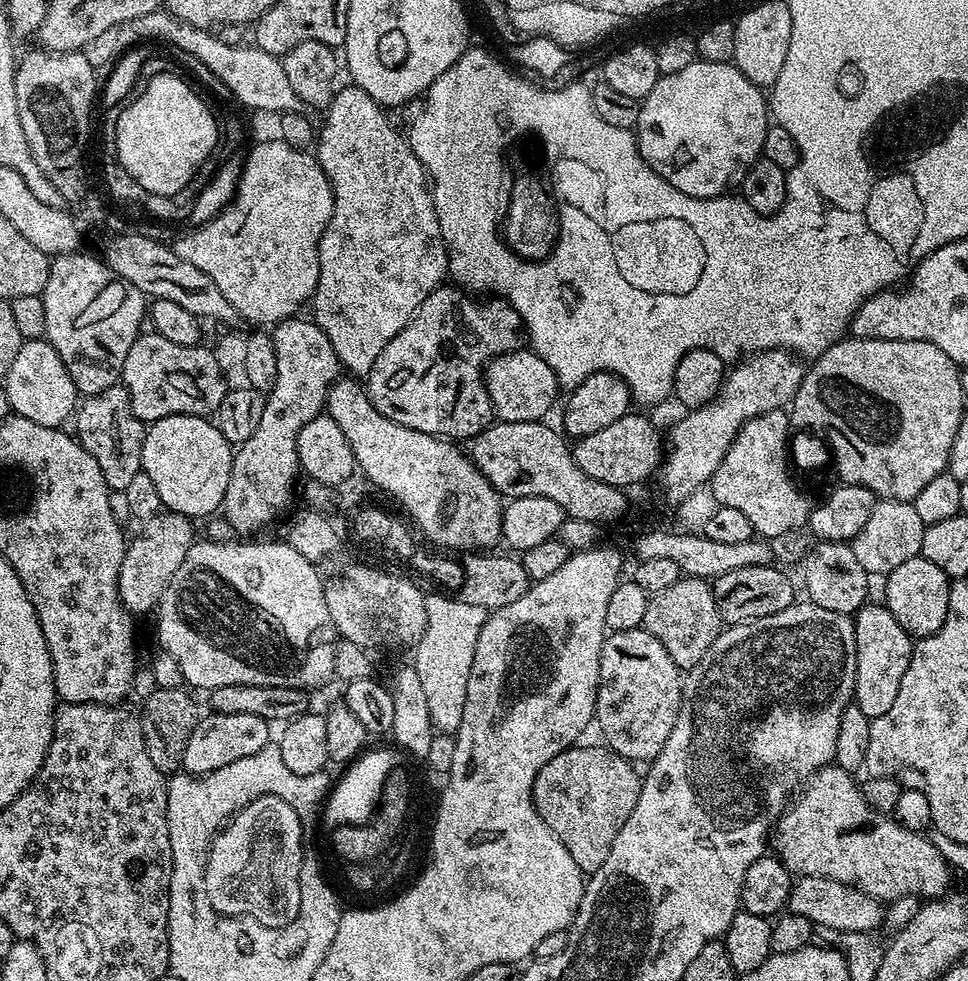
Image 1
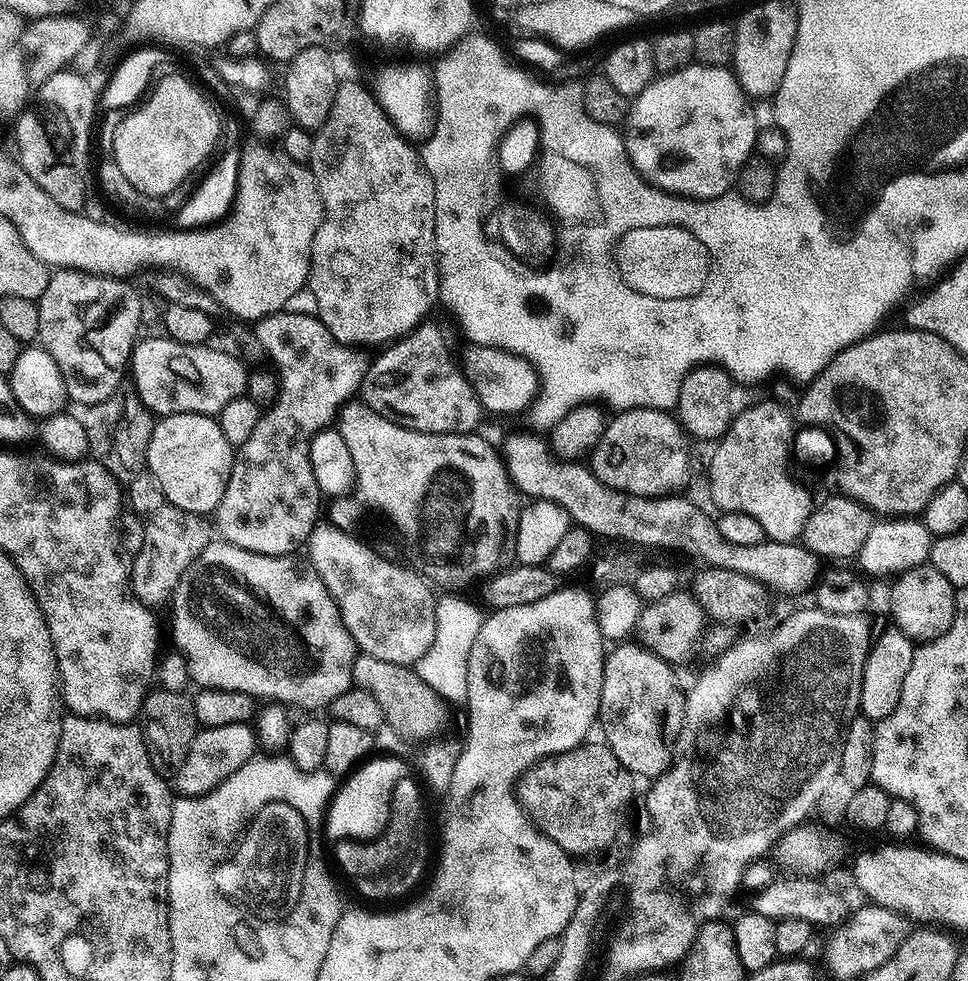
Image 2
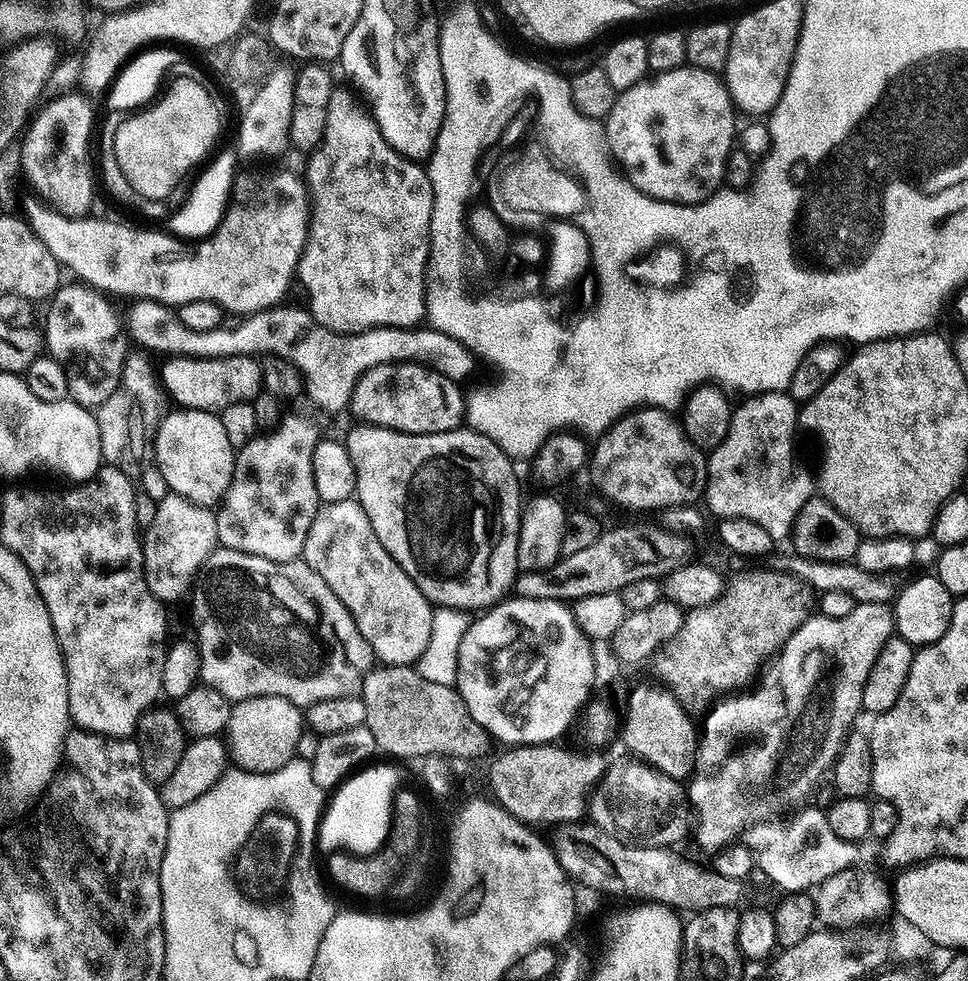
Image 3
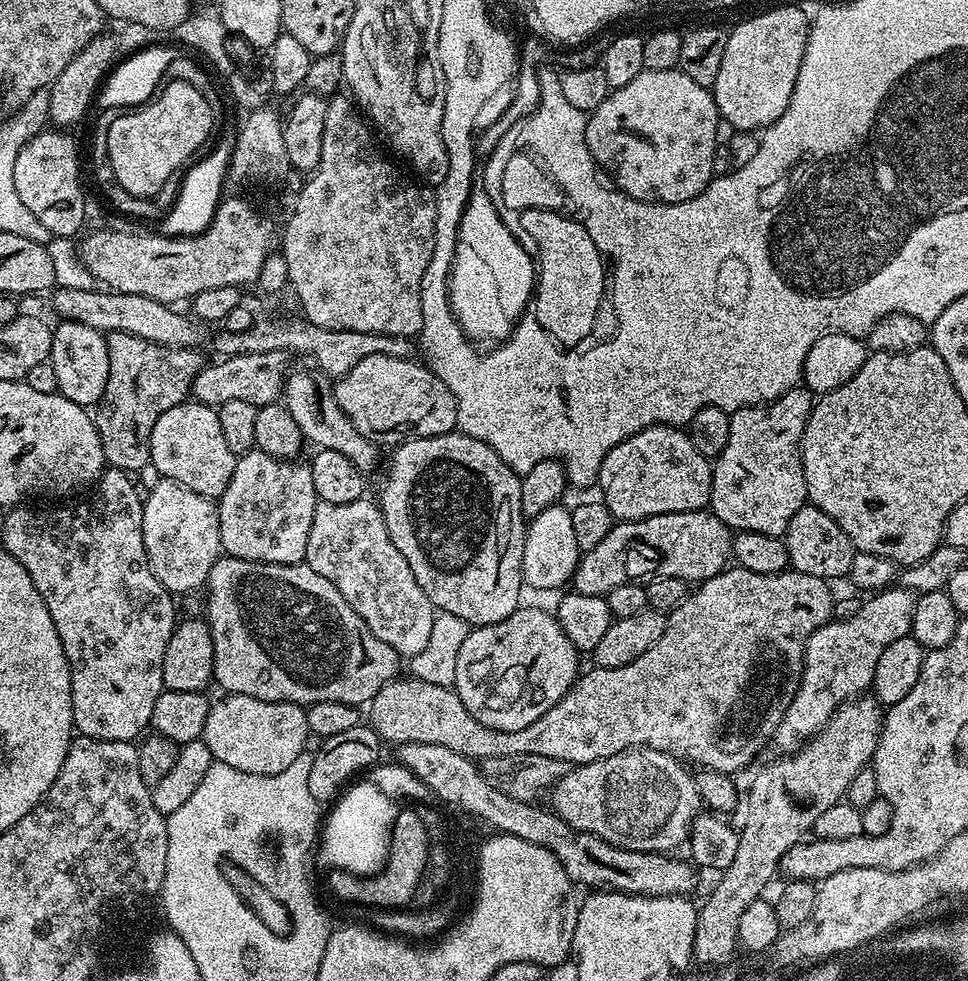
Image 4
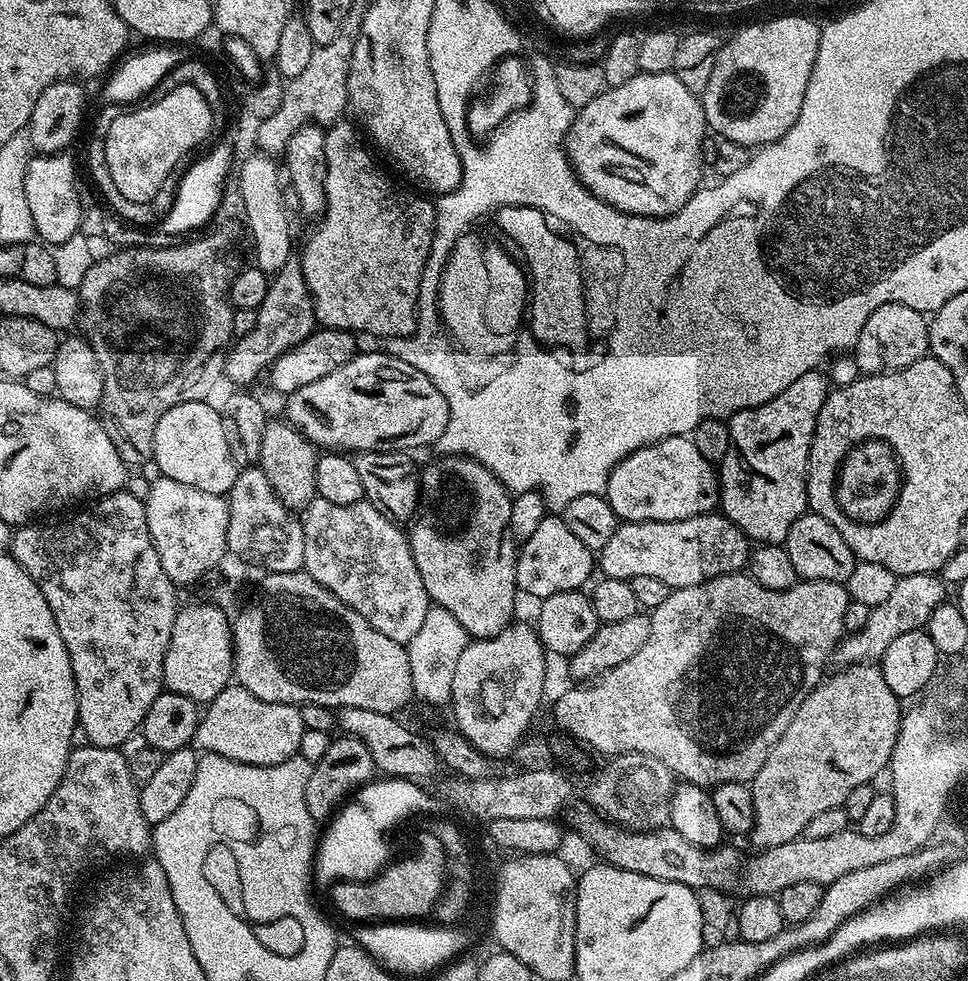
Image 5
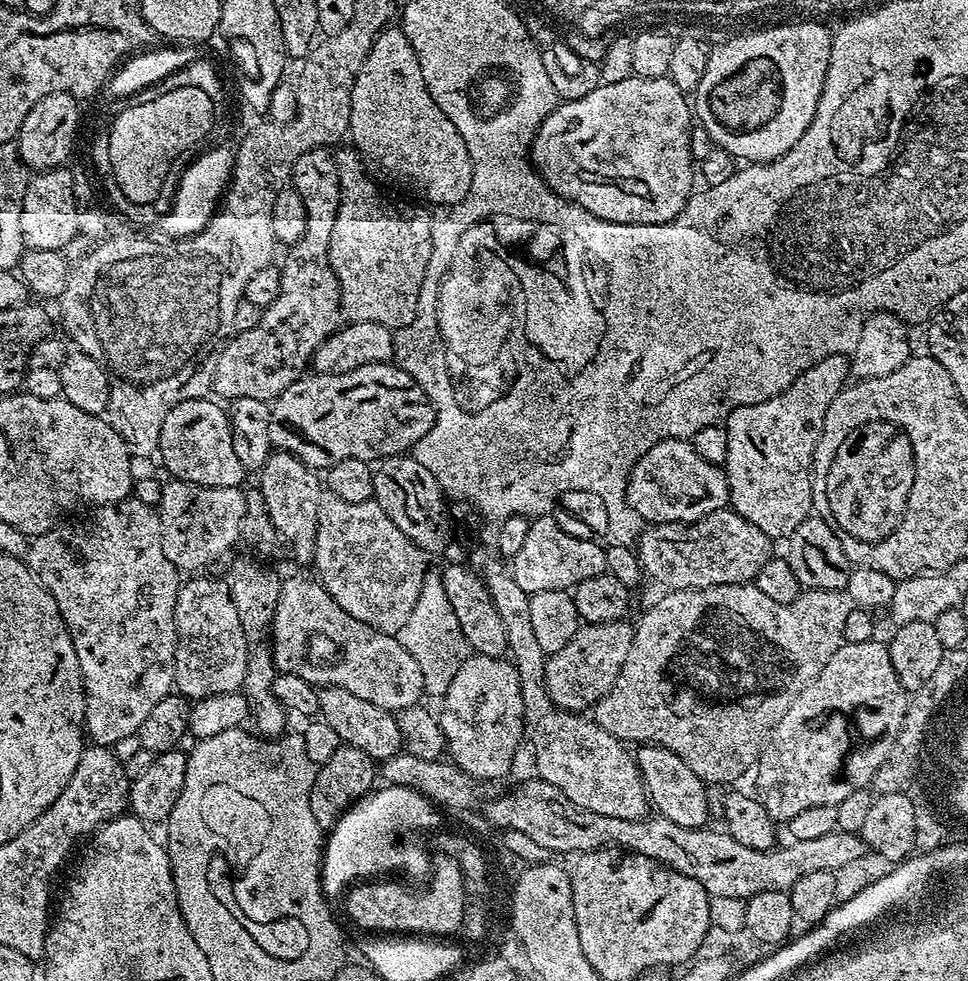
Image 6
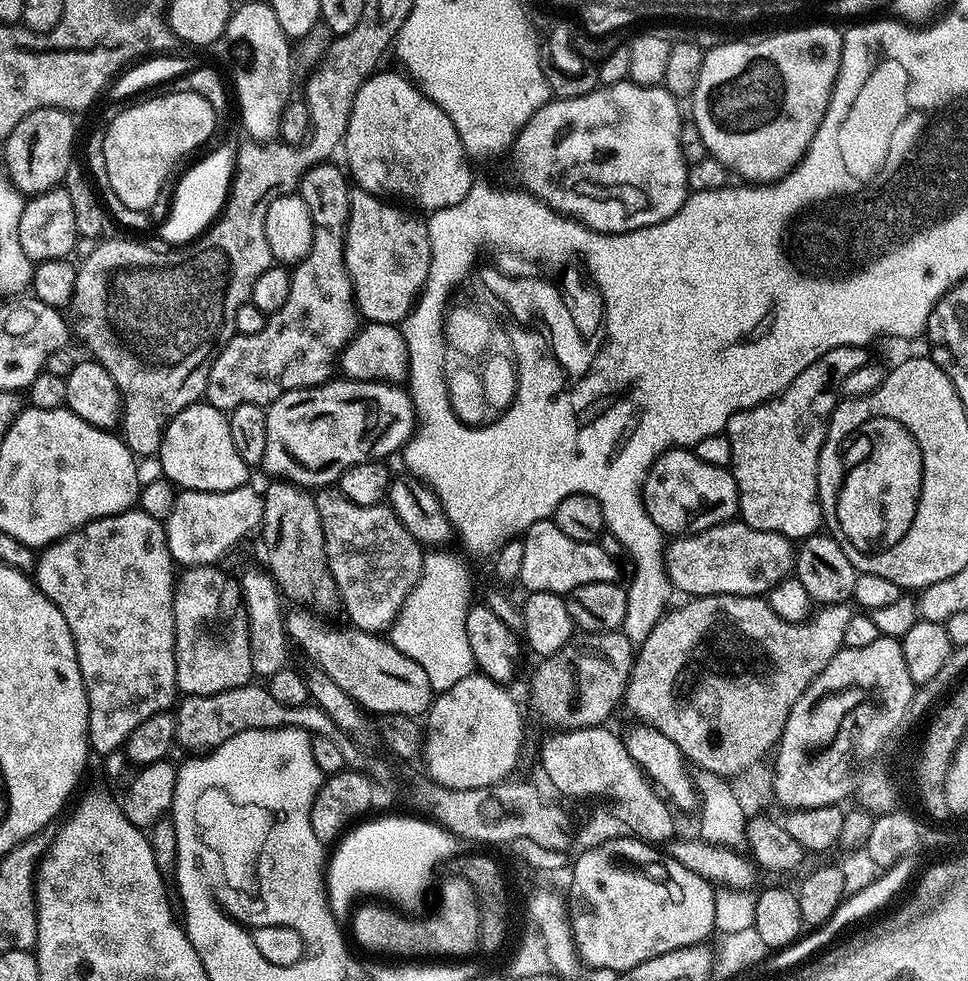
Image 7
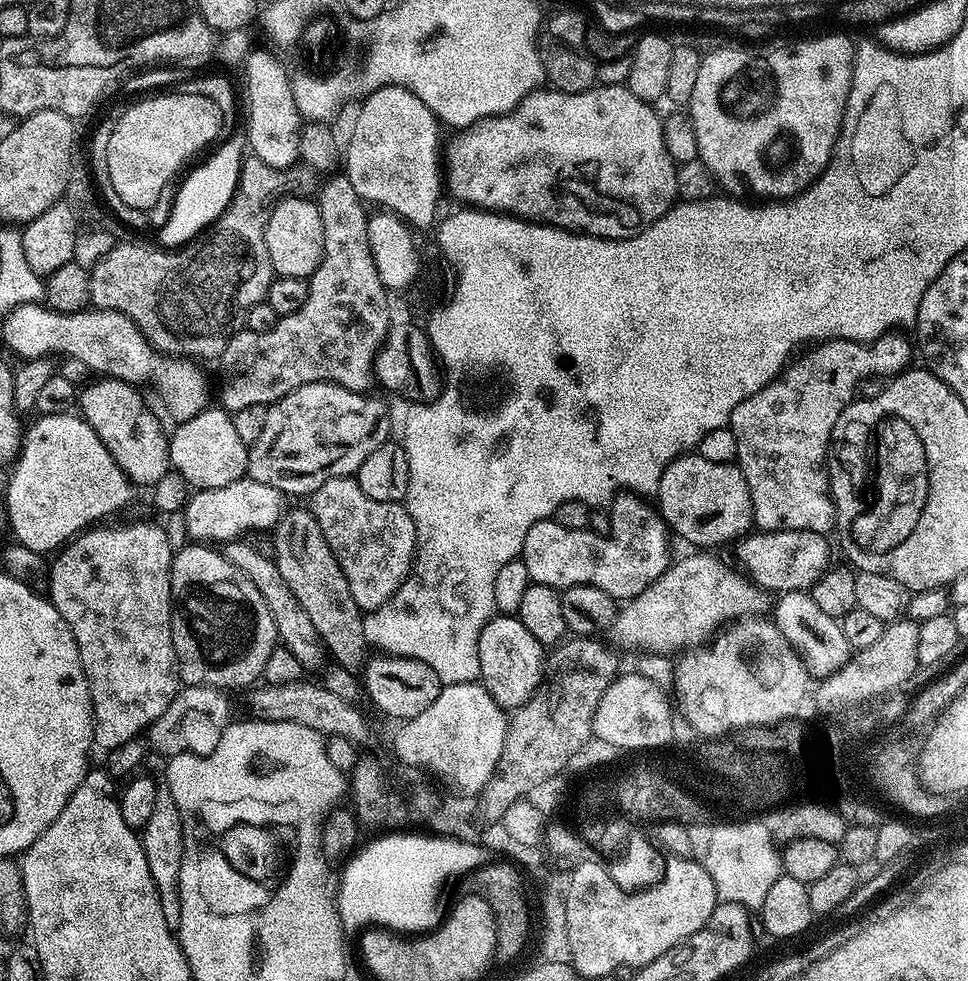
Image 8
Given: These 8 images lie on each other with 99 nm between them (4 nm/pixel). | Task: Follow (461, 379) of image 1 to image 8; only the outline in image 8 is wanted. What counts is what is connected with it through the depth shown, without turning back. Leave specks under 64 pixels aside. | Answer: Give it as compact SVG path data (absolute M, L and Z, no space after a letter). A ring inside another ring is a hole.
M314 382L298 386L298 390L286 394L275 404L267 405L266 426L258 442L251 444L248 449L247 475L258 482L266 482L266 486L274 486L289 497L307 497L330 478L352 476L358 466L362 466L362 462L366 462L366 458L370 458L372 451L377 448L376 435L388 420L387 406L378 397L371 396L346 390L337 384Z

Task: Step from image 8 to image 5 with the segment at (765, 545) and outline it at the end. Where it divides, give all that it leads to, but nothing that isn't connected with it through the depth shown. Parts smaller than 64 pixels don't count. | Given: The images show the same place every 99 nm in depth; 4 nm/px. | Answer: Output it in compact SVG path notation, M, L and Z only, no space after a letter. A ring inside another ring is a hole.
M708 512L704 516L682 518L674 522L642 522L641 524L621 523L616 529L614 538L606 542L606 546L598 553L598 568L604 576L631 580L634 576L658 578L658 582L666 582L666 586L689 588L698 586L707 580L719 576L730 576L739 573L750 559L750 541L743 530L734 526L722 514Z

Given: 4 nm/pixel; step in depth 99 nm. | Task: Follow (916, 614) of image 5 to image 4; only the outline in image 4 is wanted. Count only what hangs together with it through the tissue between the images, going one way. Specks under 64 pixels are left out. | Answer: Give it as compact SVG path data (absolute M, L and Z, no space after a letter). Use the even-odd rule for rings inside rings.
M885 588L869 595L854 618L833 619L808 639L808 645L804 647L804 673L800 685L774 737L774 744L781 748L781 753L795 752L801 742L826 726L840 705L871 689L874 666L878 666L882 650L886 650L890 642L911 633L916 597L917 593L906 588Z

